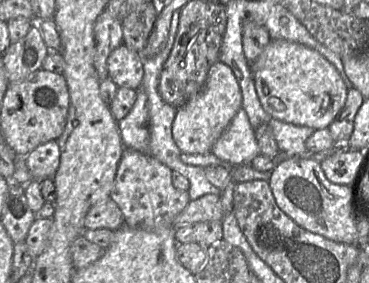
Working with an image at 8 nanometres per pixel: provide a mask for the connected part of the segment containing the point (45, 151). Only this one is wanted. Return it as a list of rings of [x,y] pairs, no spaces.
[[[56,140],[39,145],[25,157],[25,164],[33,180],[53,178],[60,164],[60,147]]]

